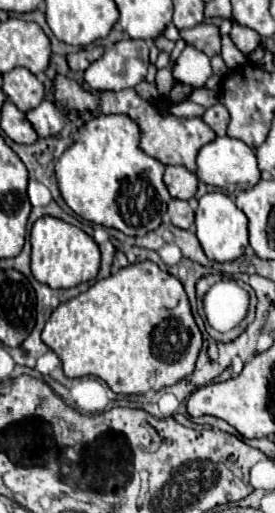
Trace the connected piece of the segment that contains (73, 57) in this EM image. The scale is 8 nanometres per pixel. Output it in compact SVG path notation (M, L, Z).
M77 51L77 53L67 55L67 63L69 63L71 71L85 71L89 67L89 61L85 57L85 51Z

